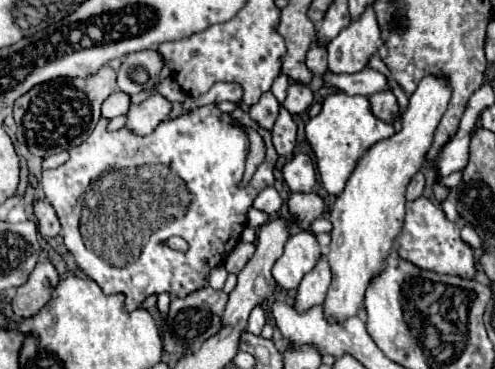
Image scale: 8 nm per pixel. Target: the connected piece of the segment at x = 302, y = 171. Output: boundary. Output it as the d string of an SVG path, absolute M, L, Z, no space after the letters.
M297 153L283 165L283 179L293 193L313 191L315 185L315 167L307 153Z

